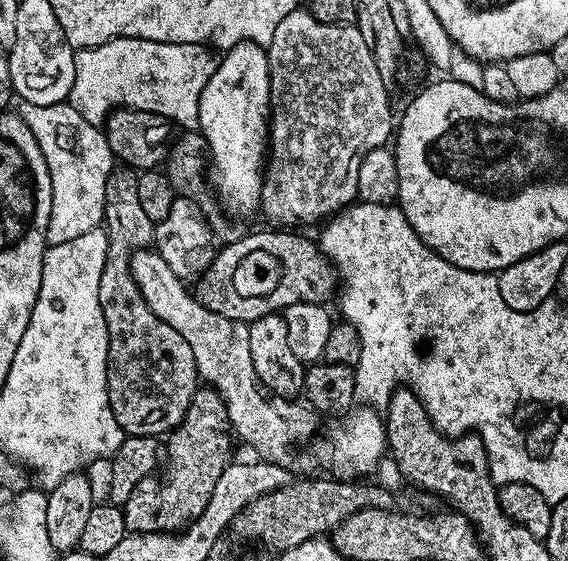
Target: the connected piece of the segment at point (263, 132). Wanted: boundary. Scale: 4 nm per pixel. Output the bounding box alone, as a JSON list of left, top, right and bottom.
[199,41,271,217]

